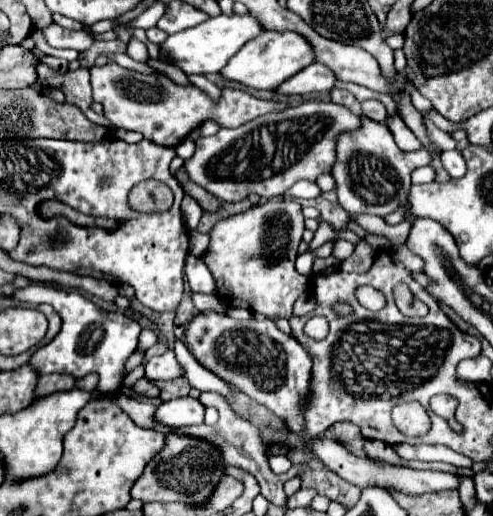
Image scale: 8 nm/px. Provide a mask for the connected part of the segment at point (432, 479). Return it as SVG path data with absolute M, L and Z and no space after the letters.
M307 439L307 443L313 441L313 451L315 455L325 463L325 467L329 467L331 471L335 471L339 477L355 483L357 487L383 487L387 491L403 491L405 495L423 495L429 491L445 491L445 489L457 489L459 487L459 479L451 473L441 473L441 471L419 471L419 469L411 469L411 467L399 467L399 465L379 465L371 459L365 457L357 457L353 453L349 453L343 445L339 443L331 443L329 439Z

